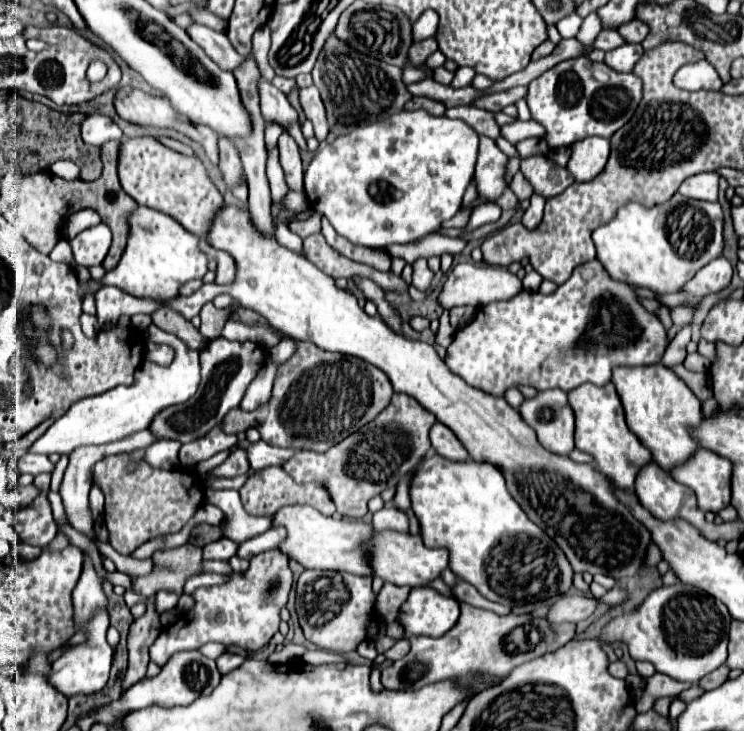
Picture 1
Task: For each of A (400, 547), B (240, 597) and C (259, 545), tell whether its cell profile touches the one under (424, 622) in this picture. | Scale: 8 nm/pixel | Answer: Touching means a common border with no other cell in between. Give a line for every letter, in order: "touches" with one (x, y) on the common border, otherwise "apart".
A: touches (419, 586)
B: apart
C: apart

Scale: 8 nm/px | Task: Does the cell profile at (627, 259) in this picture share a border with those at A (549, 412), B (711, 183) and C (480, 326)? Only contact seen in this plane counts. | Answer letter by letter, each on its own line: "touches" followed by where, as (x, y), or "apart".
A: apart
B: touches (694, 198)
C: touches (610, 274)

